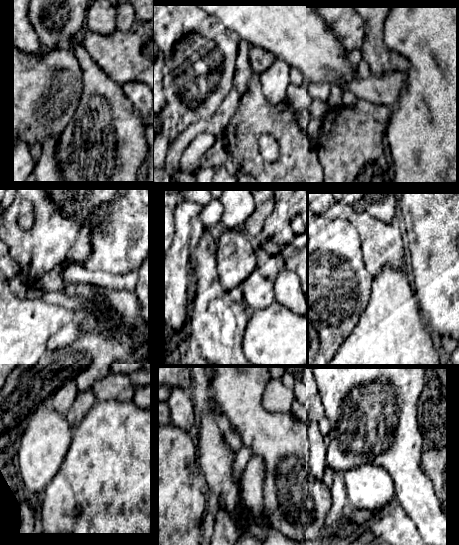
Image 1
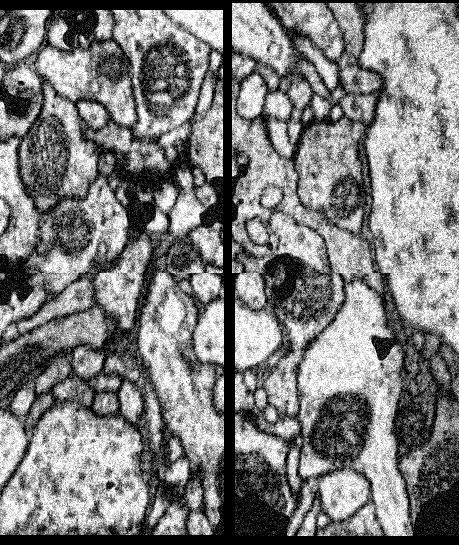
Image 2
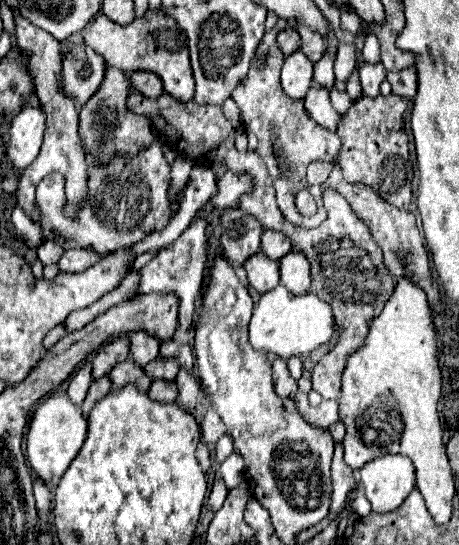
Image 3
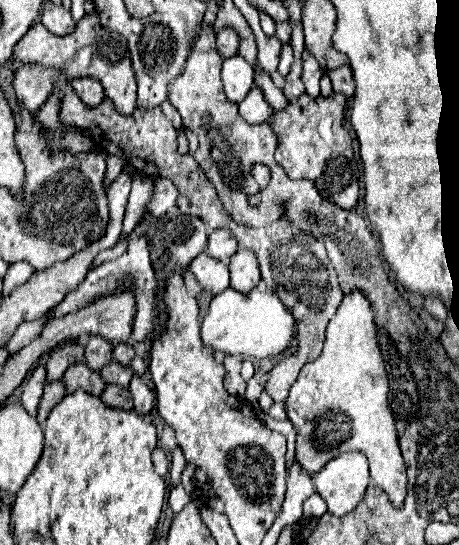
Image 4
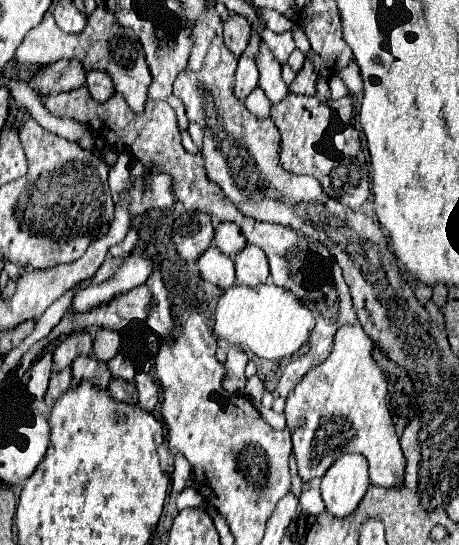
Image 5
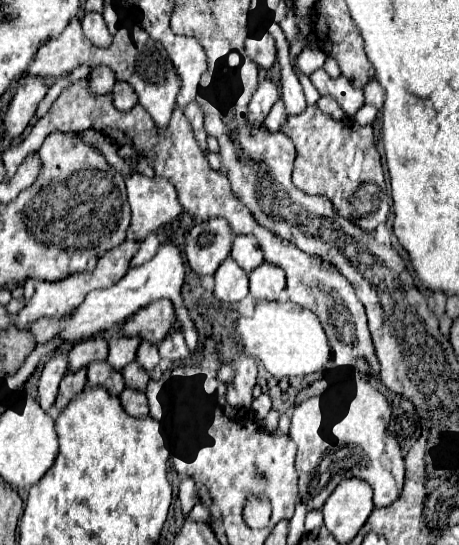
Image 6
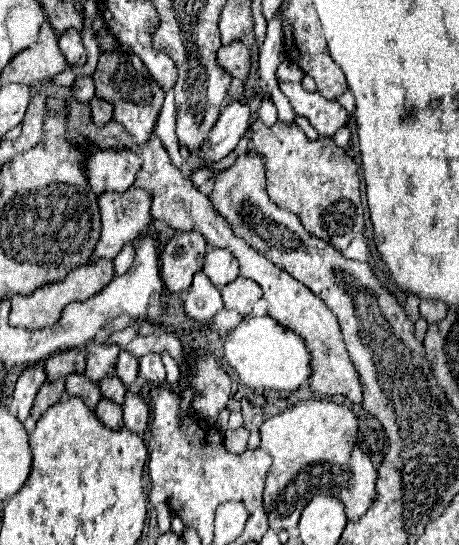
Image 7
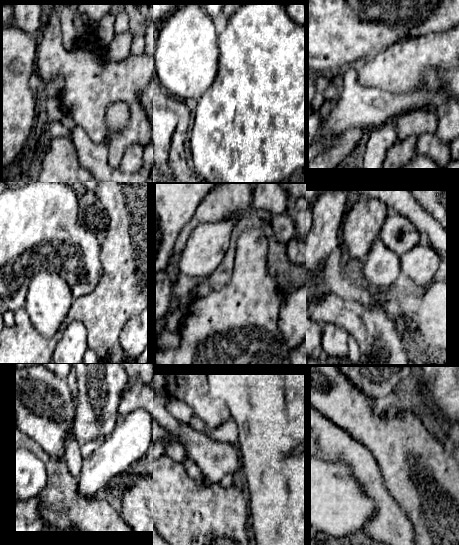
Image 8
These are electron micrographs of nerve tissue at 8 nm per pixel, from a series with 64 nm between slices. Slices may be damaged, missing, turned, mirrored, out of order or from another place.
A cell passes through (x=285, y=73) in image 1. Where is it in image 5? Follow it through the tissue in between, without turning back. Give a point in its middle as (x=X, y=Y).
(x=247, y=74)

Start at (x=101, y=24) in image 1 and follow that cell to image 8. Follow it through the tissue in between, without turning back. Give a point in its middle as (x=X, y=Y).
(x=269, y=196)

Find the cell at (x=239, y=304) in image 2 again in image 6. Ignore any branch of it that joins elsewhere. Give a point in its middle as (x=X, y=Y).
(x=288, y=339)

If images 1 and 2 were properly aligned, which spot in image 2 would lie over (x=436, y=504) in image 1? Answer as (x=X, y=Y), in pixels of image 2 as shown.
(x=409, y=511)

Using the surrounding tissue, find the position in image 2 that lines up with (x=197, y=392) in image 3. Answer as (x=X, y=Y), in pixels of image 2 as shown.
(x=142, y=404)

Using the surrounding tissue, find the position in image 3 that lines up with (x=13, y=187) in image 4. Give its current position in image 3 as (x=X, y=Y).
(x=69, y=177)

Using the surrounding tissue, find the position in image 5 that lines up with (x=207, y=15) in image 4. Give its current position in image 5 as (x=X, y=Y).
(x=217, y=11)

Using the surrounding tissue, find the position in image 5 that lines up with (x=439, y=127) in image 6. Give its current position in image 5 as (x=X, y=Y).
(x=417, y=105)

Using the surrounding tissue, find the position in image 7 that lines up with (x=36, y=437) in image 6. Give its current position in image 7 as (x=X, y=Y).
(x=11, y=450)

